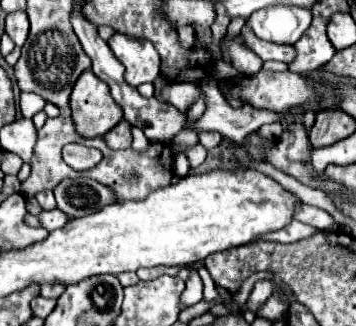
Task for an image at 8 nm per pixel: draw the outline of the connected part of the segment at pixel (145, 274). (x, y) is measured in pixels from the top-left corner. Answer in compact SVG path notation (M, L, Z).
M155 267L155 269L139 269L137 275L139 279L143 281L149 281L149 279L157 279L161 275L177 275L179 267Z

